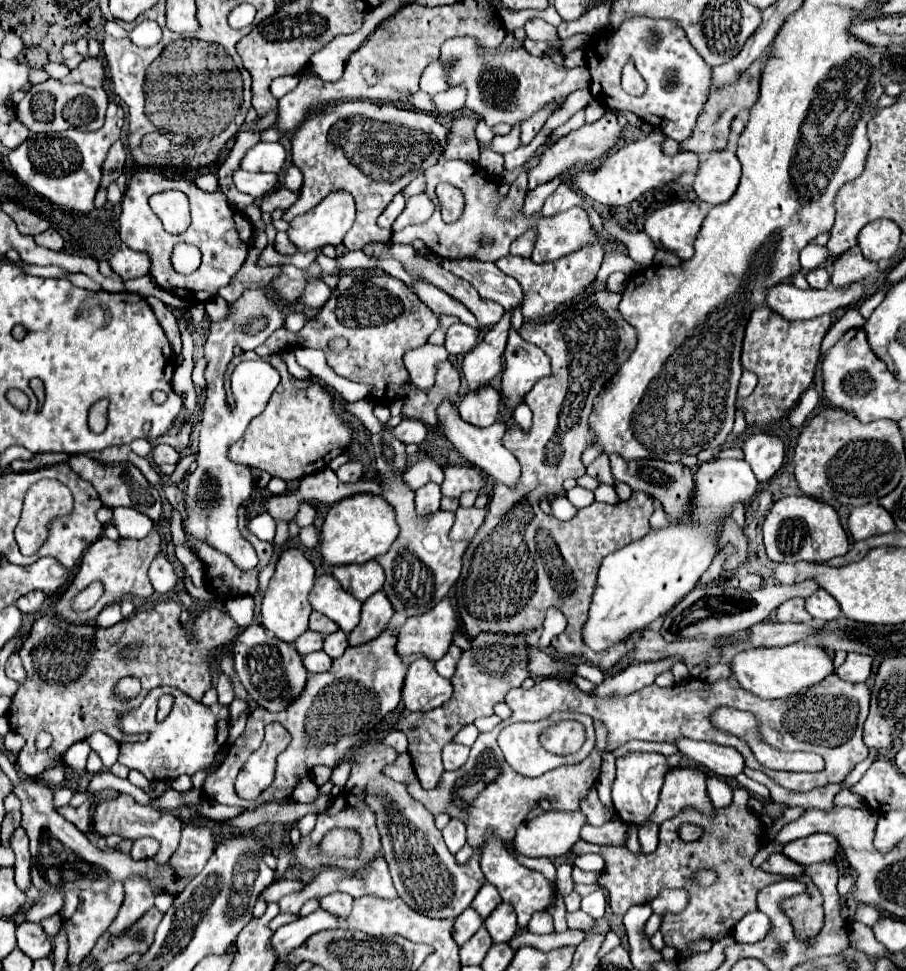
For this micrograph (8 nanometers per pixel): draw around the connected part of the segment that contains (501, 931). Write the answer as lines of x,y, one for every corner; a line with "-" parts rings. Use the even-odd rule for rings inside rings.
500,902
484,924
494,942
508,942
516,934
516,912
512,912
510,904

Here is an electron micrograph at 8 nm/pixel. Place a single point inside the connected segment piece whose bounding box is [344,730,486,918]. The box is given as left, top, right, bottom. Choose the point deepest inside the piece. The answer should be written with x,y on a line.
426,876

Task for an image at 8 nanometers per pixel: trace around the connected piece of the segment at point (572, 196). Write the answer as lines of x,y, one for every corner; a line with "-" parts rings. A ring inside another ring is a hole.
562,182
554,194
550,194
544,202
544,208
542,208
542,214
544,216
554,216
554,214
560,214
572,206
580,206
584,202
584,196
580,192
576,192
570,182

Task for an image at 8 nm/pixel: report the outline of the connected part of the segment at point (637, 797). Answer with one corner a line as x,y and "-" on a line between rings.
628,752
626,756
616,758
616,780
612,784
612,800
618,818
624,820
626,824
636,824
636,826
644,824
652,814
652,810
656,808
666,772
668,772
666,758
660,754

